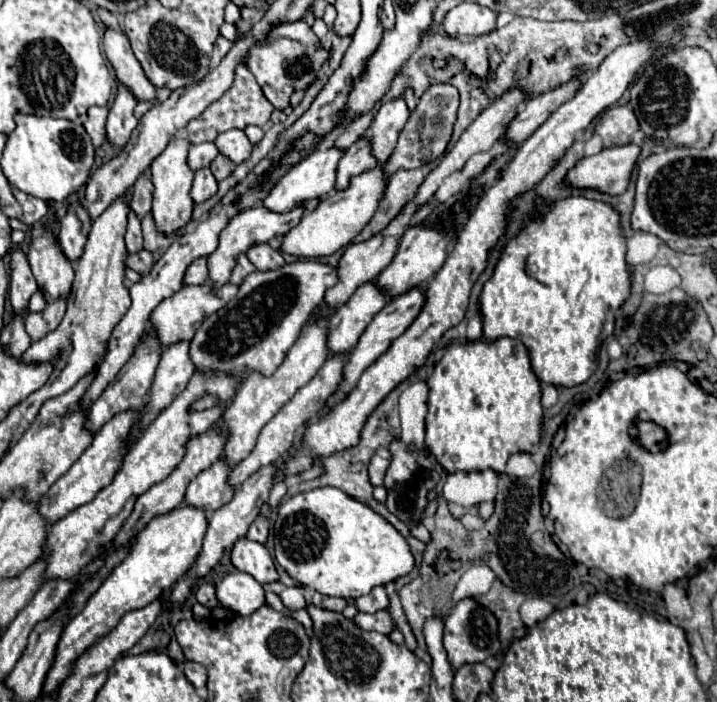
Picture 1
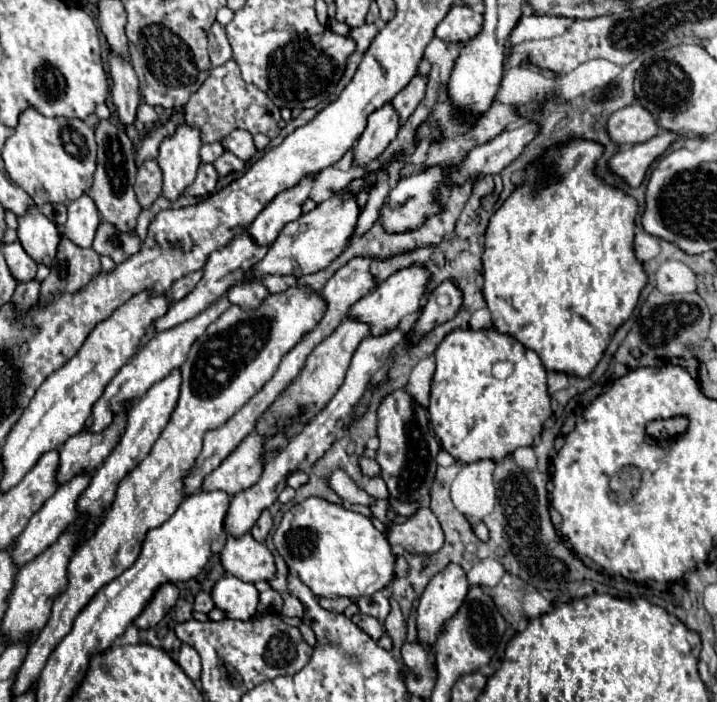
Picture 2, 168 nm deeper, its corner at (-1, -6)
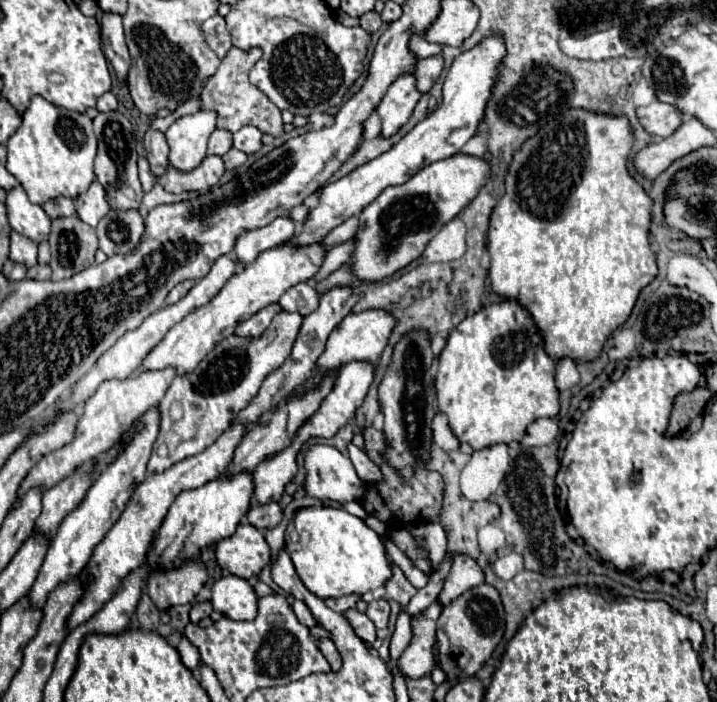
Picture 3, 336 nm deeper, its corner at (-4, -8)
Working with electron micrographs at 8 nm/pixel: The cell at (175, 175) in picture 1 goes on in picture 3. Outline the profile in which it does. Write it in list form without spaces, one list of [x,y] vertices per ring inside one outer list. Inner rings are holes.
[[[198,110],[196,114],[178,118],[166,130],[166,142],[170,146],[170,166],[174,170],[190,172],[206,158],[206,144],[216,128],[216,114]]]

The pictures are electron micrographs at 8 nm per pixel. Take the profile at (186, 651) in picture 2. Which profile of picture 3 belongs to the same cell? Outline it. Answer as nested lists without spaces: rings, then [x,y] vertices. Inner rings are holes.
[[[182,638],[182,640],[180,640],[178,652],[180,652],[182,662],[184,662],[190,670],[196,670],[196,668],[200,666],[200,654],[198,654],[198,648],[196,648],[188,638]]]

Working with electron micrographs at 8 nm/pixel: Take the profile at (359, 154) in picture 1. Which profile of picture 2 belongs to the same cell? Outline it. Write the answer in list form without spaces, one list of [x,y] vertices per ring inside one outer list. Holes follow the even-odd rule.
[[[391,102],[377,108],[369,116],[367,128],[357,142],[355,166],[367,168],[367,164],[371,160],[375,160],[387,148],[387,144],[397,136],[399,124],[401,124],[401,118],[399,118],[399,114]]]

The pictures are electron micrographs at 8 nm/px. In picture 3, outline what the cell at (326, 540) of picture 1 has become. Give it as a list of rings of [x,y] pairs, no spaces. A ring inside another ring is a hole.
[[[300,508],[286,528],[286,552],[290,554],[304,586],[318,598],[364,594],[390,580],[392,564],[380,536],[370,530],[364,520],[342,508]]]

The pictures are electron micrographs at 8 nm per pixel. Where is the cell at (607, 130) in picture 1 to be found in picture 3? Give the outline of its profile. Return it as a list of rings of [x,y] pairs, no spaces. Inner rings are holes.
[[[658,100],[650,106],[636,108],[636,114],[642,128],[652,136],[670,136],[682,124],[682,114],[672,104],[664,104]]]

